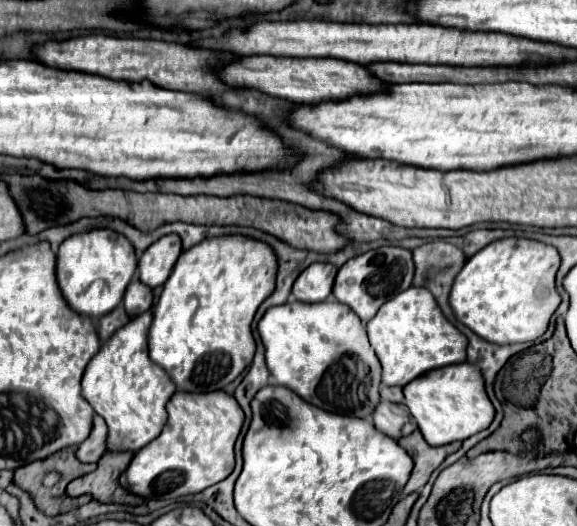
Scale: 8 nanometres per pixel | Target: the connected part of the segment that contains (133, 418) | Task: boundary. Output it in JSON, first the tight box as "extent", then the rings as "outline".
{"extent":[82,311,174,451],"outline":[[[152,311],[120,327],[92,357],[82,377],[82,395],[108,425],[108,451],[138,451],[160,435],[166,423],[166,403],[174,395],[172,379],[148,357]]]}

